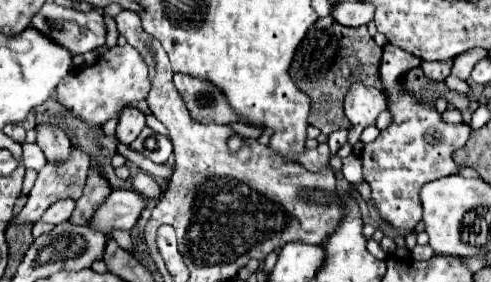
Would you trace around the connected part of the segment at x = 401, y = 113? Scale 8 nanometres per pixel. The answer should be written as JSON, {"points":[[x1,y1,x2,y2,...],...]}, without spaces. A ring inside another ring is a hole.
{"points":[[386,44,384,46,384,56,382,56,382,64,380,64,380,78,388,90,388,106,390,112,394,116,394,122,380,132,380,136,364,146,362,152,362,168,364,168,364,180,370,184,372,188,372,198,382,214,384,220,388,220,394,228,398,228,398,232,408,234,410,230,414,230,416,222,422,218,422,202,420,202,420,188,426,182,450,176,458,172,458,164,452,160,452,152,462,148,470,136,470,126,468,124,446,124,440,120,440,114,434,112,434,106,422,106,420,102,416,102,412,98,412,94,402,90,402,76,414,68,420,66,422,60,418,60,416,56,410,56,408,52,402,52,402,48]]}

